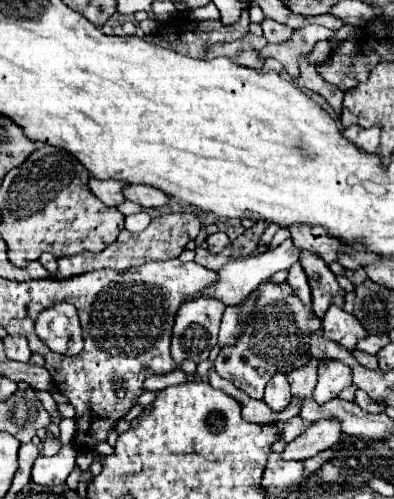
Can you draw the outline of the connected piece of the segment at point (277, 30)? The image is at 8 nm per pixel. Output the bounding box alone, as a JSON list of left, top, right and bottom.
[261,19,293,43]

